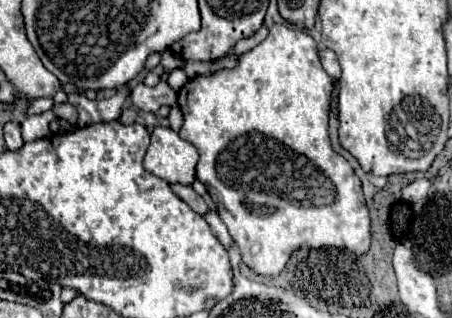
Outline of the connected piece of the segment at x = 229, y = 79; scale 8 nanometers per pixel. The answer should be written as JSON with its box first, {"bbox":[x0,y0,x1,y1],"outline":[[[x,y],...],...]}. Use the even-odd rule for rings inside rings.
{"bbox":[178,24,370,276],"outline":[[[274,24],[268,38],[256,48],[244,52],[234,68],[216,70],[206,76],[190,78],[178,90],[178,104],[184,114],[184,126],[180,138],[190,142],[198,154],[196,178],[216,190],[222,206],[232,214],[234,222],[226,222],[230,236],[234,238],[242,262],[254,272],[264,276],[276,276],[286,266],[290,254],[300,248],[344,248],[354,254],[366,254],[370,248],[370,212],[362,194],[362,182],[354,174],[348,160],[334,152],[328,136],[328,110],[330,110],[332,78],[324,72],[316,42],[298,28],[288,28],[284,24]],[[272,140],[280,146],[304,156],[306,166],[290,160],[278,164],[272,156]]]}

